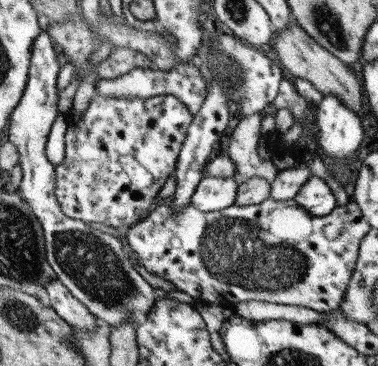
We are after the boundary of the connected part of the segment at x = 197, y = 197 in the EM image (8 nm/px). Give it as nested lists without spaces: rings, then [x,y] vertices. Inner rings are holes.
[[[205,177],[196,185],[190,204],[203,213],[234,204],[238,184],[232,177]]]

